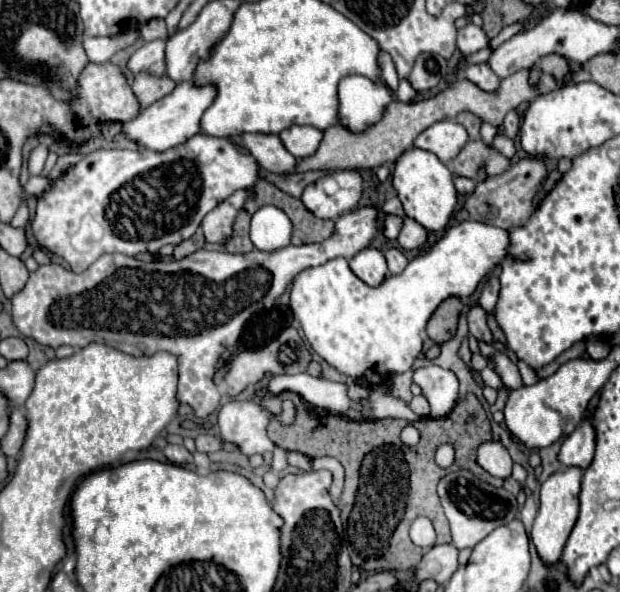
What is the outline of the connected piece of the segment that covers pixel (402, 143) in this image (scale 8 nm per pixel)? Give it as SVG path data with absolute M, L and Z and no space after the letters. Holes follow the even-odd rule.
M521 69L521 71L513 73L511 77L503 79L497 93L485 93L477 85L473 85L471 81L459 79L447 91L443 91L441 95L437 95L433 99L417 101L417 103L409 103L409 105L401 103L401 101L393 101L387 107L385 117L377 125L363 131L361 135L349 133L347 129L343 129L339 125L333 125L333 127L325 129L325 137L323 137L317 153L313 157L299 159L297 171L309 171L309 169L373 169L375 165L391 165L399 159L401 153L405 153L413 145L415 137L421 131L425 131L429 125L433 125L435 121L455 119L457 113L471 111L477 117L481 117L483 121L491 123L493 127L499 127L503 123L503 117L511 109L515 109L517 105L521 105L525 101L531 101L531 99L535 99L543 93L549 93L553 89L557 89L557 83L547 73L541 75L539 89L529 87L529 71L527 69ZM377 149L379 149L379 163L377 163Z

